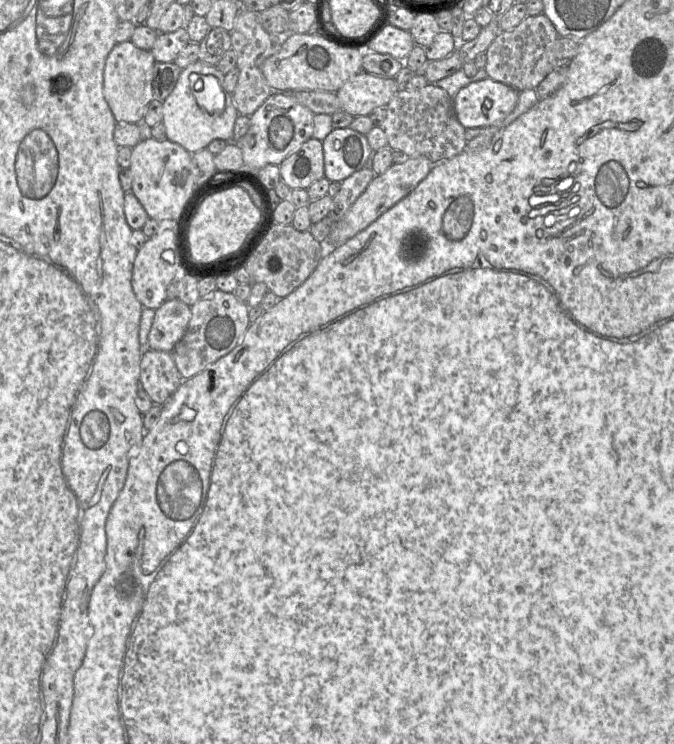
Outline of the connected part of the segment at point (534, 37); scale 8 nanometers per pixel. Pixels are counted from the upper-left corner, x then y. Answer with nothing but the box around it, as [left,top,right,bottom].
[485,15,558,92]

